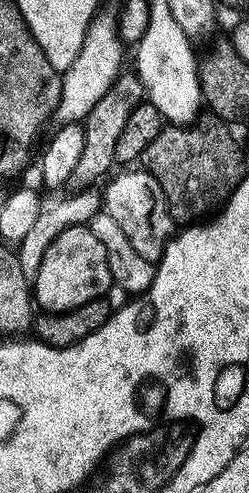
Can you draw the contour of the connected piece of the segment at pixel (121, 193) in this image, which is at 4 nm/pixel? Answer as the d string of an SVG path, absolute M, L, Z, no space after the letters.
M115 174L110 177L107 186L105 212L111 215L111 220L119 227L120 234L127 239L128 246L140 256L138 259L148 265L158 265L176 235L177 225L171 217L171 211L165 202L165 194L157 178L146 174L140 174L140 176Z

